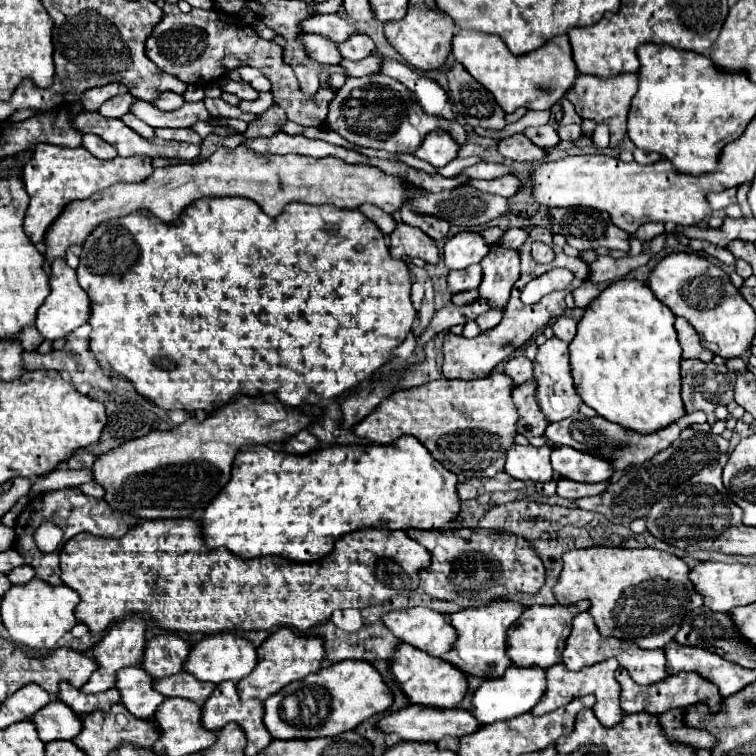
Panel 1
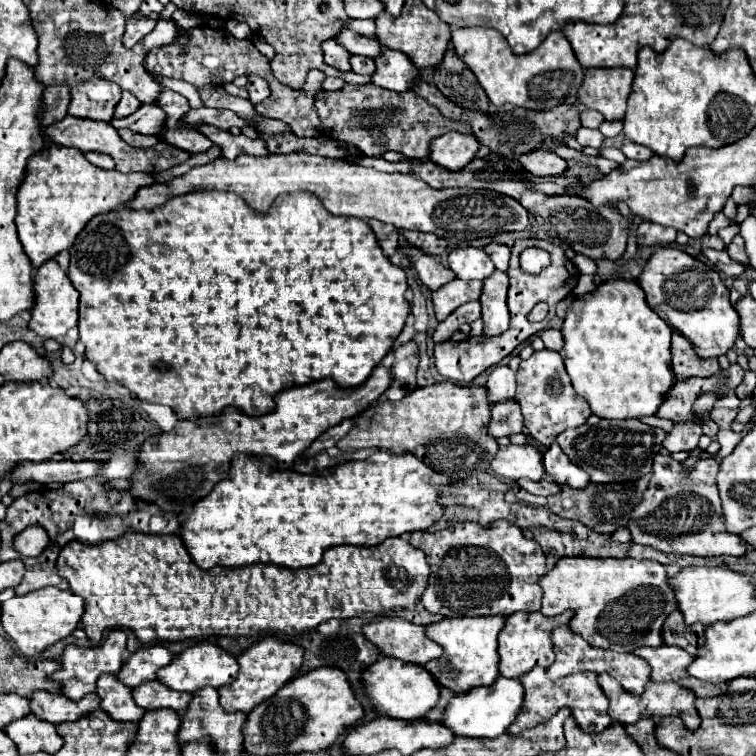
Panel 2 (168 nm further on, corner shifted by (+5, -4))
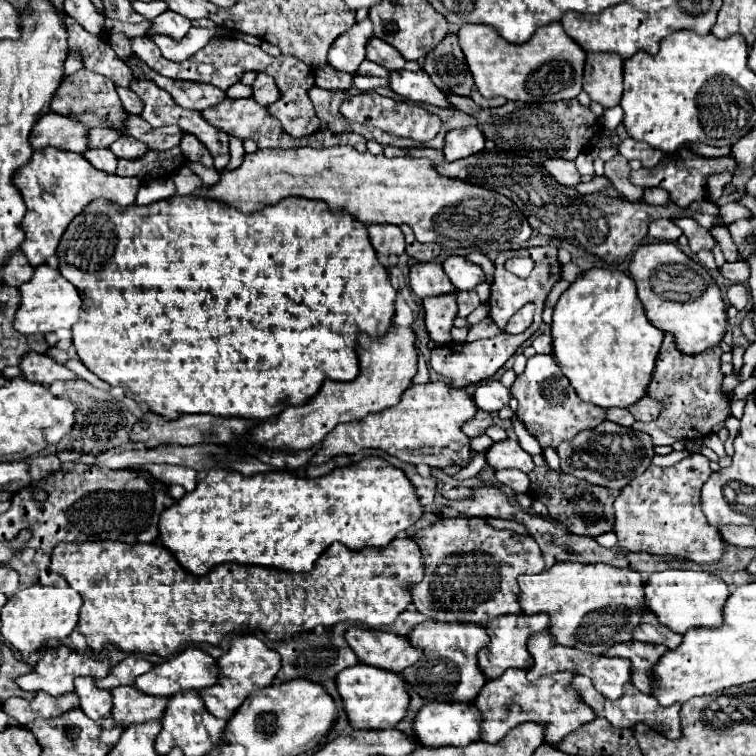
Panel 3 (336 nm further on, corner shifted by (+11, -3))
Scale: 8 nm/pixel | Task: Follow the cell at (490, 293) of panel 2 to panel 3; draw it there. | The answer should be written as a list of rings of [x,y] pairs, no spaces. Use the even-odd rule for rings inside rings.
[[[485,317],[481,323],[477,323],[477,325],[469,331],[467,341],[475,341],[475,339],[489,339],[489,337],[495,337],[497,333],[501,333],[501,331],[497,329],[497,325],[493,325],[493,321],[489,321],[489,319]]]

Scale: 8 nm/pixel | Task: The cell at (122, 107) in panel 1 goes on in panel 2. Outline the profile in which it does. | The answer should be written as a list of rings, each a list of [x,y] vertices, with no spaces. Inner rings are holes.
[[[123,90],[121,102],[115,106],[115,108],[117,108],[117,110],[115,110],[115,116],[129,116],[129,114],[135,112],[139,106],[141,106],[141,102],[139,102],[131,92]]]

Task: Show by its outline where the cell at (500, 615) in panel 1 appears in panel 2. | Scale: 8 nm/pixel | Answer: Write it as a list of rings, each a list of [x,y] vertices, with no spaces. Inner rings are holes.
[[[443,618],[441,622],[427,626],[427,638],[437,642],[445,652],[439,658],[427,662],[427,672],[439,686],[449,688],[455,694],[465,694],[479,686],[491,686],[491,682],[495,682],[499,676],[497,636],[503,628],[503,622],[505,618]]]

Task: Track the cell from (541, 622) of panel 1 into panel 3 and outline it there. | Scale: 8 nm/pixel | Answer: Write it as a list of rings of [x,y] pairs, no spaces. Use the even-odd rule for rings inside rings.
[[[541,613],[536,615],[505,615],[505,617],[495,617],[485,625],[487,635],[491,643],[479,651],[479,665],[483,665],[483,673],[487,679],[497,679],[501,673],[509,667],[519,667],[519,669],[529,669],[533,667],[533,657],[529,657],[527,643],[534,633],[546,631],[549,627],[549,616]]]

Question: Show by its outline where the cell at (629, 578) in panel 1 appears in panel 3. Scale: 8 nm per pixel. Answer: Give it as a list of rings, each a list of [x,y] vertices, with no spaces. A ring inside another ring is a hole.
[[[567,561],[535,575],[521,575],[519,587],[519,603],[525,615],[547,613],[551,617],[549,633],[555,643],[587,653],[603,655],[615,643],[633,641],[633,631],[641,623],[641,613],[647,611],[641,573],[607,563],[581,565]]]

